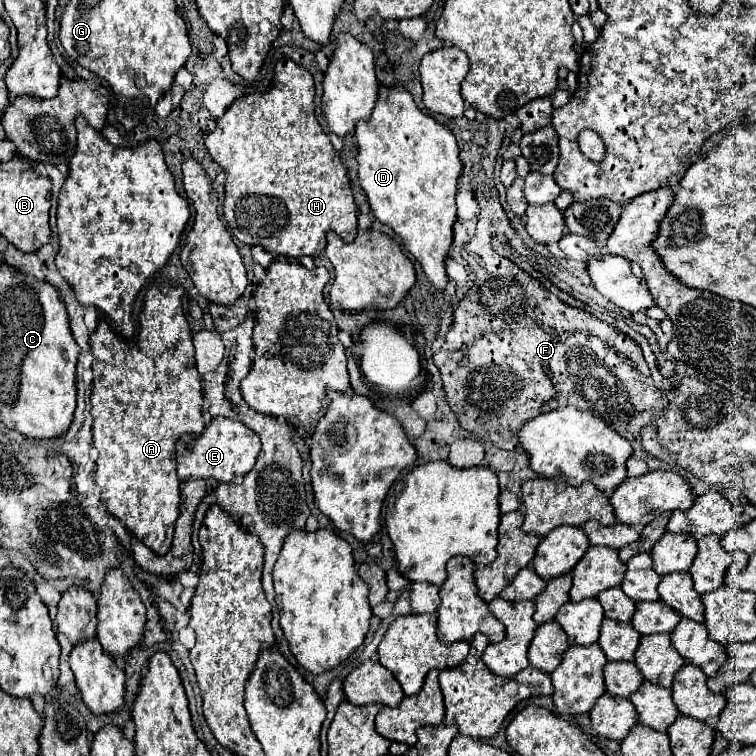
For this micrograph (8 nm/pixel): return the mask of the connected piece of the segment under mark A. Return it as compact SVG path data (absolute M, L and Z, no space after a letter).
M155 276L145 294L145 308L141 312L138 340L121 338L109 322L100 321L91 334L93 352L93 392L91 392L91 416L93 416L93 444L99 450L95 482L101 488L101 504L111 516L121 520L133 536L145 546L163 556L173 542L173 526L179 518L179 480L177 480L177 442L183 434L203 434L203 392L201 376L195 368L195 348L191 342L191 330L181 306L183 288L175 282Z

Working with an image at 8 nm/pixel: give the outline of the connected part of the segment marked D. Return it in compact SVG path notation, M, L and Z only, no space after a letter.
M391 88L387 100L381 98L377 100L371 120L359 122L359 126L355 128L355 138L359 148L359 156L357 156L359 184L369 198L369 206L375 218L381 224L393 228L393 232L401 238L405 250L419 262L423 274L429 278L435 292L443 292L445 284L449 282L445 274L445 260L453 244L453 224L457 220L455 194L457 194L457 180L463 170L455 136L451 134L451 130L441 126L435 118L421 112L407 90Z

